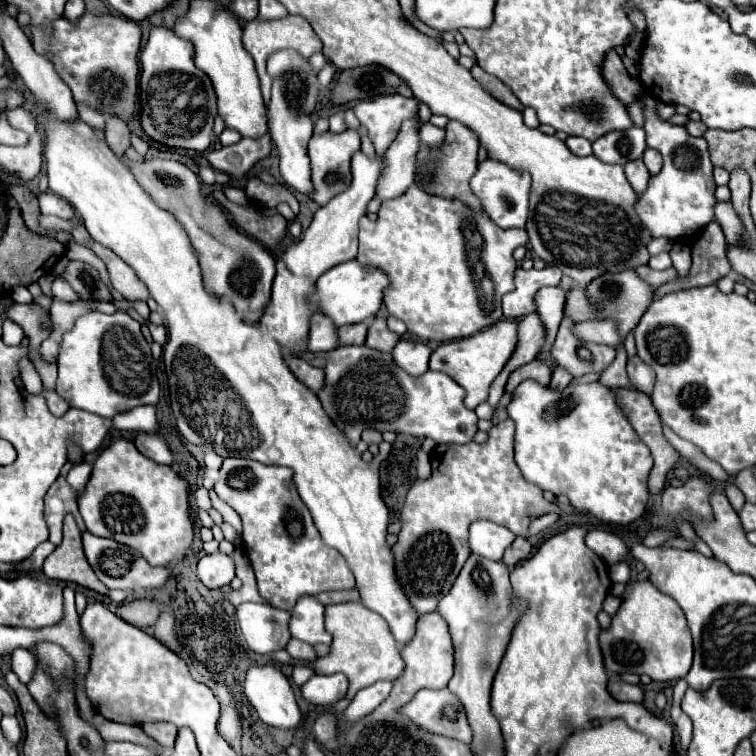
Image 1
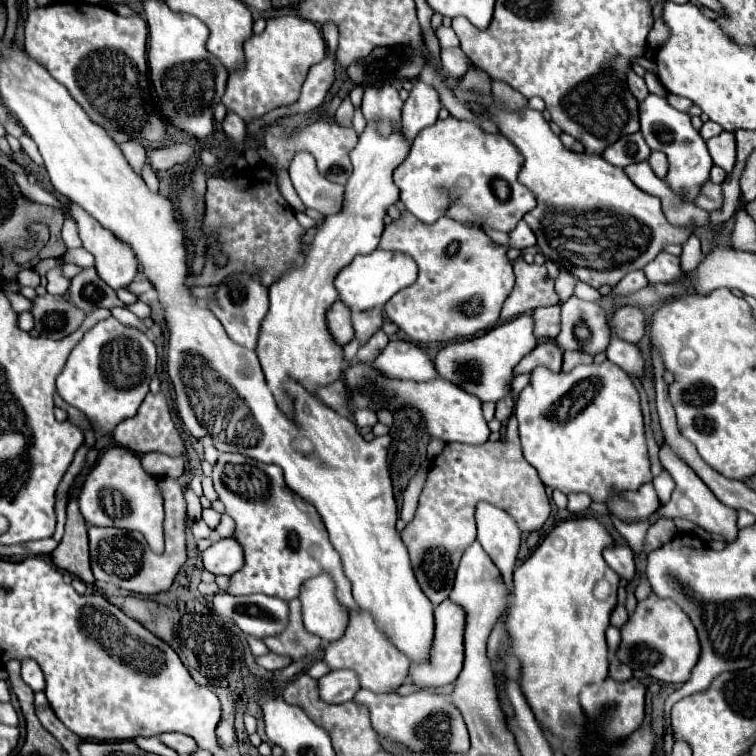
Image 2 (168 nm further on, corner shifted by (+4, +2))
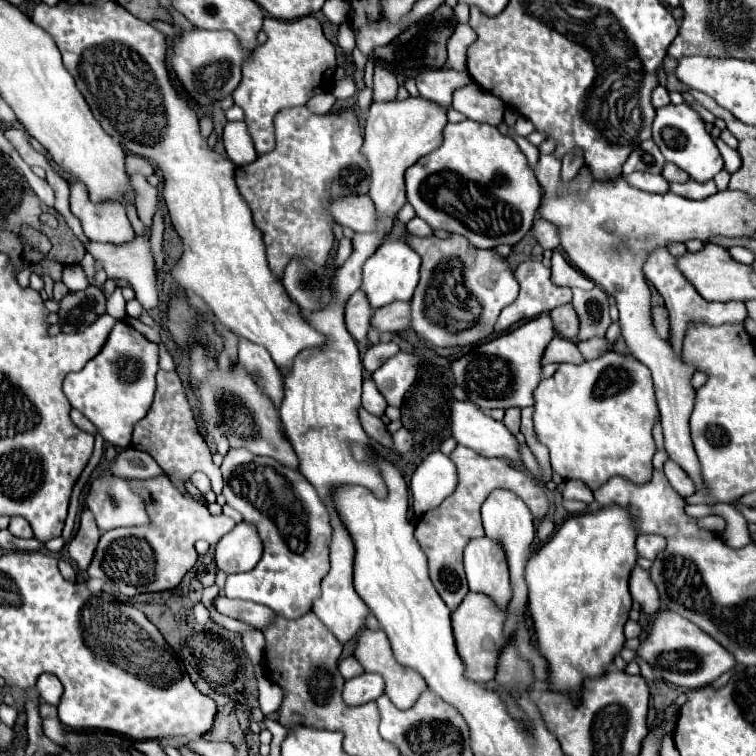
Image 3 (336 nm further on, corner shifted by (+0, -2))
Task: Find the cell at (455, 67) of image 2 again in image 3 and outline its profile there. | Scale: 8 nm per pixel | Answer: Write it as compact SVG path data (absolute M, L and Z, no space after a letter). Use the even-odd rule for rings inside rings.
M427 69L425 73L417 75L417 89L421 97L435 101L443 107L451 105L451 95L457 87L467 85L471 81L467 71L455 69Z

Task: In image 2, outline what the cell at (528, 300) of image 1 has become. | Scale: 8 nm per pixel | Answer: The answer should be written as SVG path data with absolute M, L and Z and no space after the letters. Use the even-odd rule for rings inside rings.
M523 259L513 263L515 287L503 303L501 321L509 321L515 315L531 313L537 307L557 305L557 293L553 289L553 279L547 275L543 265L527 265Z

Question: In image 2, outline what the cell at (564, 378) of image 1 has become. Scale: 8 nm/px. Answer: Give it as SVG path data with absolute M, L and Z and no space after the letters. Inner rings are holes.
M565 351L563 353L563 367L561 367L561 371L563 373L569 373L573 367L587 365L591 361L593 361L593 357L587 355L587 353L581 353L581 351Z

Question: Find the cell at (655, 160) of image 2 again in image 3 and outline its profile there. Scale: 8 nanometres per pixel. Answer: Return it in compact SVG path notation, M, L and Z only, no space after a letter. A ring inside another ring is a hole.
M667 163L665 165L665 169L663 169L663 177L667 179L667 181L677 181L677 183L685 183L685 181L689 181L689 175L685 173L685 171L681 171L677 165L673 165L673 163Z

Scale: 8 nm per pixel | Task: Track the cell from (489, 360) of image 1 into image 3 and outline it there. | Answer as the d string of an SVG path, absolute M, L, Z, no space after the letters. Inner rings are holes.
M539 315L537 319L531 319L529 323L523 323L521 327L489 343L483 343L481 349L475 347L471 353L457 359L451 367L453 377L459 387L463 387L467 393L473 393L469 395L469 399L481 409L531 407L533 389L541 381L541 357L553 337L555 337L555 329L551 317Z

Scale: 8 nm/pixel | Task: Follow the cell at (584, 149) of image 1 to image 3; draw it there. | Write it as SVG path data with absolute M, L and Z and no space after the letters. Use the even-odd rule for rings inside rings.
M571 153L571 155L565 155L563 157L563 169L561 169L561 179L563 183L569 183L573 181L573 175L579 173L579 169L583 167L583 157L581 153Z

